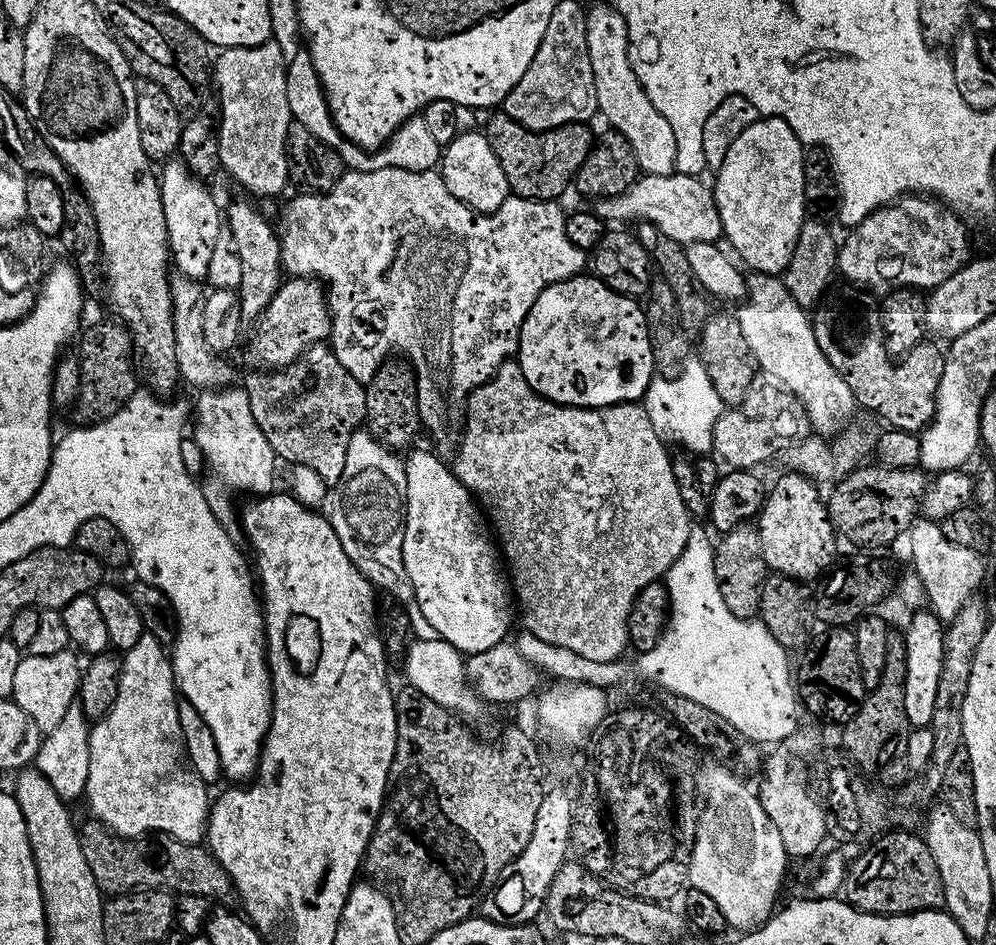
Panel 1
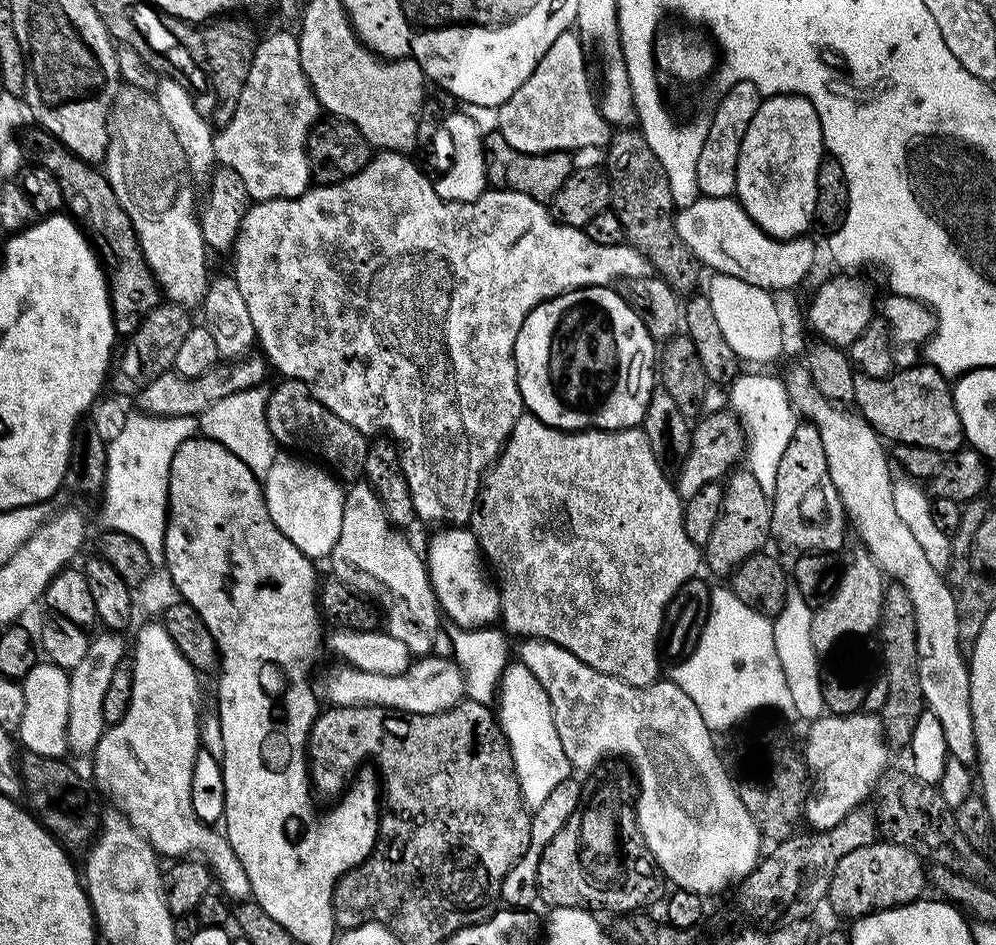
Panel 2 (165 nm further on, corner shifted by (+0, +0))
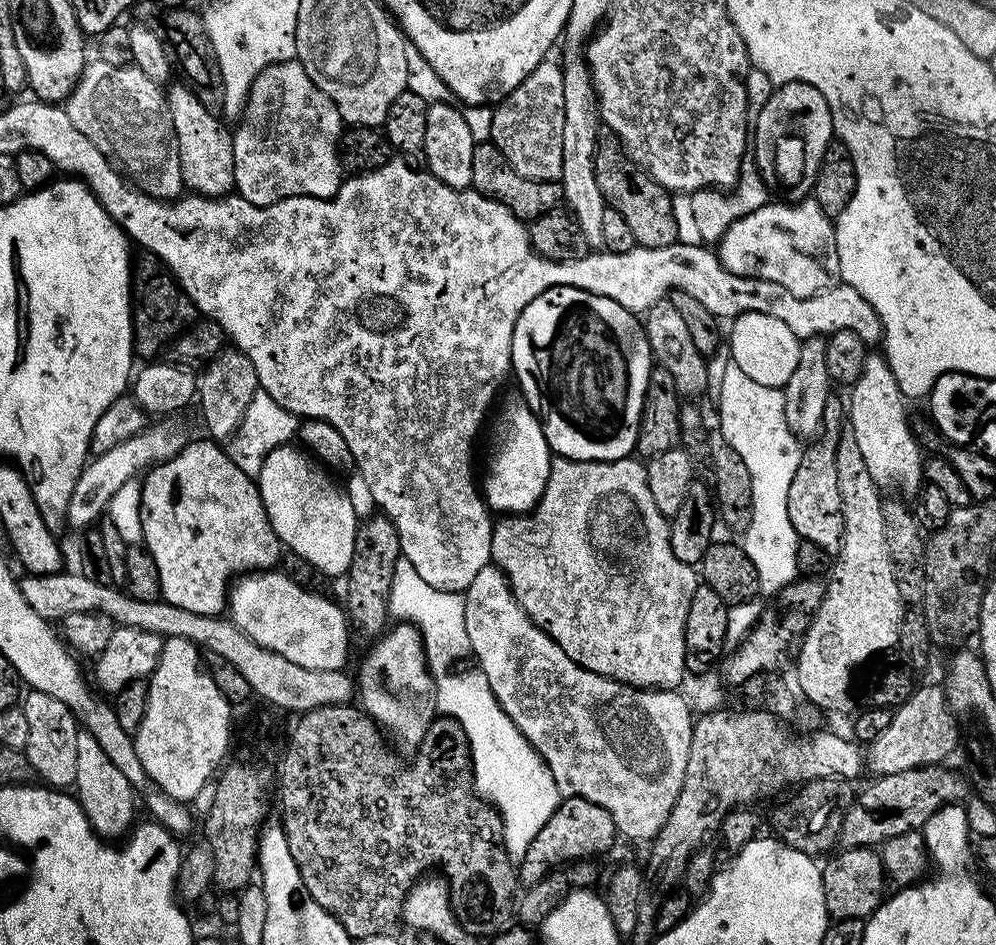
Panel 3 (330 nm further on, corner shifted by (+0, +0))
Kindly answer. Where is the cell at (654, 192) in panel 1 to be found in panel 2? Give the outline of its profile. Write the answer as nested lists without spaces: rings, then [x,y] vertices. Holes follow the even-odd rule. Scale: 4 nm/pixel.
[[[700,196],[690,206],[679,209],[676,213],[676,229],[682,234],[682,242],[690,246],[690,250],[705,269],[713,268],[713,273],[722,276],[742,278],[742,282],[750,282],[759,288],[777,290],[776,288],[792,288],[800,284],[812,272],[816,264],[816,248],[808,238],[794,240],[775,240],[770,234],[763,232],[756,223],[746,214],[739,200],[732,196],[710,198]]]

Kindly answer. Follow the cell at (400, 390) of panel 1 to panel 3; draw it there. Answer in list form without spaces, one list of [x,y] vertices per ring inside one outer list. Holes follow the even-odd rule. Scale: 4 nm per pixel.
[[[373,514],[357,527],[354,554],[346,573],[348,589],[344,592],[342,604],[346,609],[346,619],[349,625],[355,631],[357,628],[364,636],[379,637],[389,623],[392,579],[396,563],[401,558],[398,530],[387,516]]]

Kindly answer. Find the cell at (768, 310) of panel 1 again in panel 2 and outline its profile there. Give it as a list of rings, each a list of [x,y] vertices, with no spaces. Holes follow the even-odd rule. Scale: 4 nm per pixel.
[[[807,367],[794,369],[786,376],[786,383],[792,407],[807,423],[815,426],[818,434],[822,434],[822,450],[826,450],[830,478],[838,490],[840,501],[844,503],[851,527],[853,524],[860,535],[859,543],[864,551],[872,555],[885,577],[900,584],[910,596],[918,634],[918,682],[922,682],[927,711],[932,712],[942,725],[949,757],[969,766],[975,765],[976,739],[974,718],[970,714],[969,661],[958,638],[956,592],[942,575],[941,569],[930,566],[922,546],[918,546],[914,534],[910,534],[909,528],[894,510],[894,478],[888,474],[890,460],[886,448],[884,452],[885,445],[863,416],[847,407],[837,406],[831,400],[825,400],[812,381]]]

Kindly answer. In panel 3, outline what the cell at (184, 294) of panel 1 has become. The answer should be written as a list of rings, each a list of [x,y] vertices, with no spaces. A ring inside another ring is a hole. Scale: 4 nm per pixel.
[[[96,58],[85,63],[80,81],[69,94],[66,107],[70,114],[70,122],[106,154],[106,158],[119,172],[127,178],[137,190],[152,196],[155,200],[171,202],[185,191],[182,182],[182,166],[178,162],[178,146],[174,134],[174,122],[170,118],[170,106],[165,89],[157,81],[146,78],[142,70],[132,64],[126,66],[110,66],[110,62],[102,62]]]

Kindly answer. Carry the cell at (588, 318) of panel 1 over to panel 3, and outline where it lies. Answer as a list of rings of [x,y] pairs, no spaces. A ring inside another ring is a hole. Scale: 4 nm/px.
[[[559,284],[556,288],[547,288],[534,302],[522,310],[518,322],[514,326],[512,335],[512,372],[514,380],[520,383],[519,395],[523,396],[530,410],[539,416],[540,425],[546,434],[546,442],[557,457],[565,460],[626,460],[636,452],[636,439],[639,434],[640,416],[643,414],[644,395],[647,392],[647,382],[654,367],[654,357],[648,339],[644,333],[643,323],[638,319],[637,313],[626,310],[614,298],[599,296],[569,284]]]

